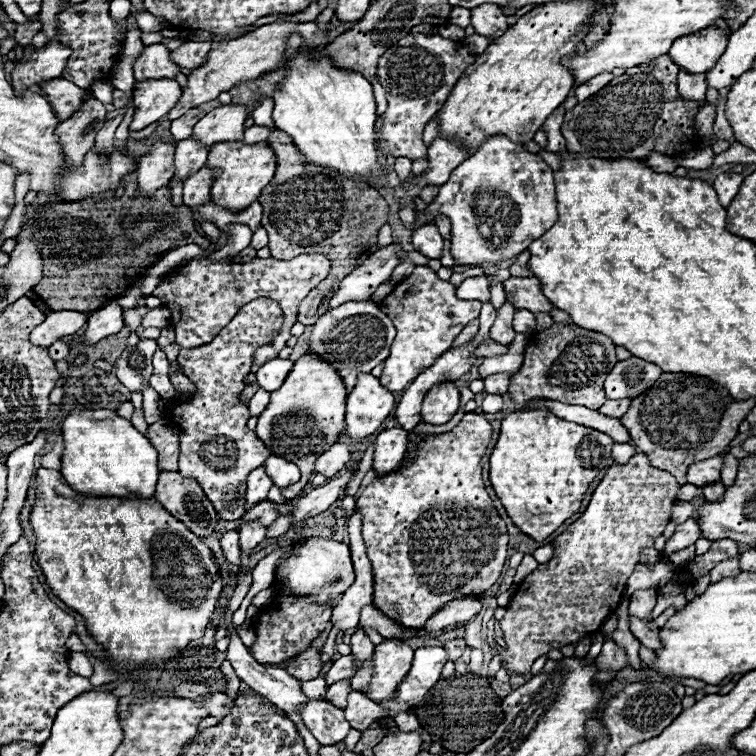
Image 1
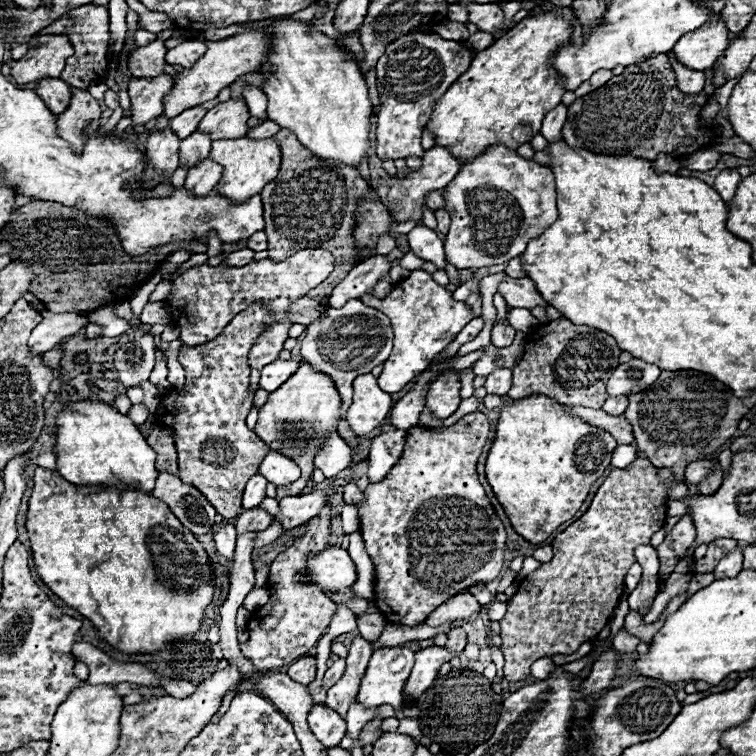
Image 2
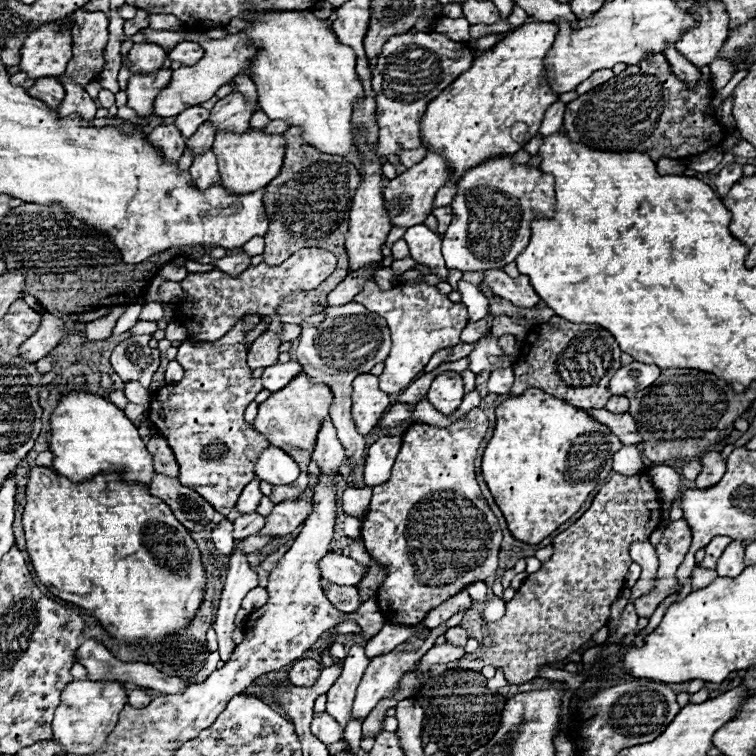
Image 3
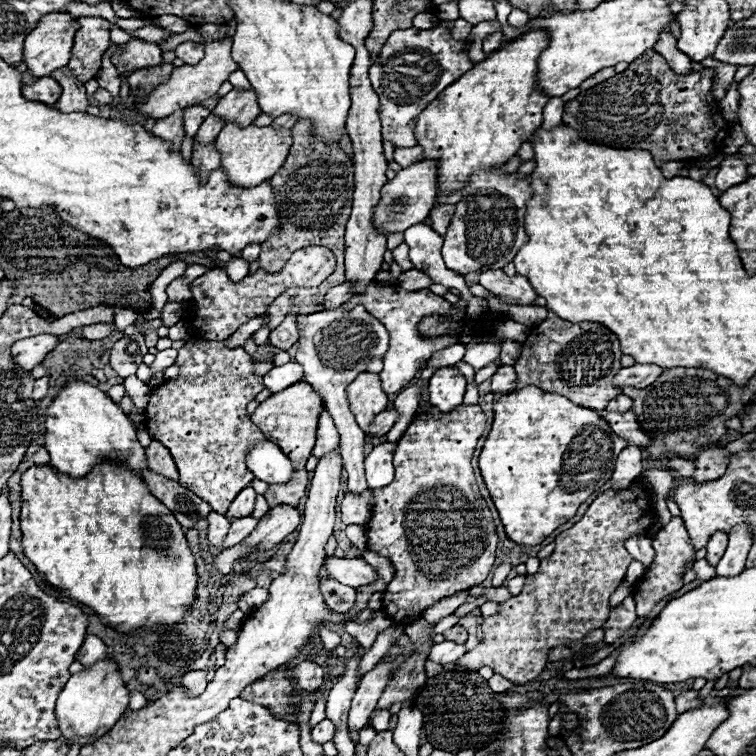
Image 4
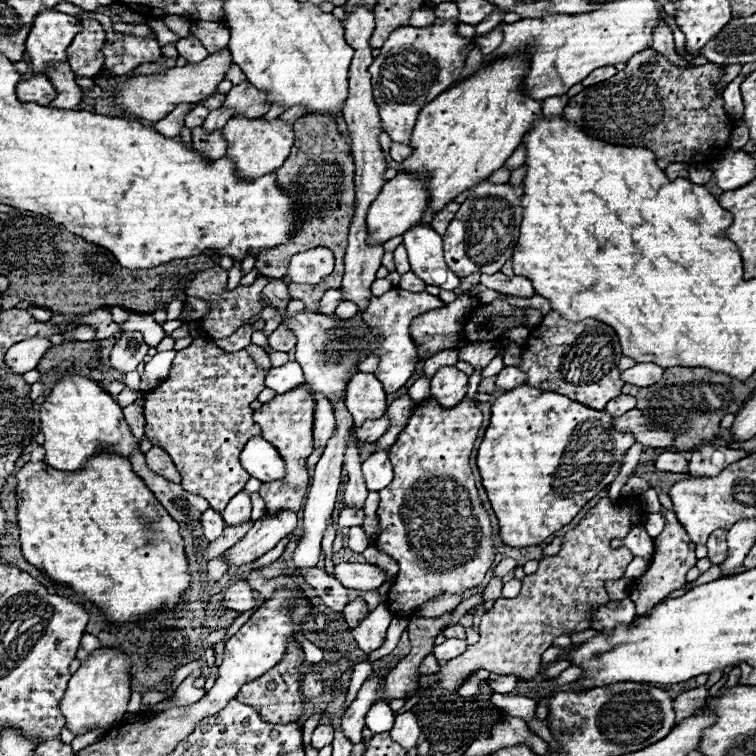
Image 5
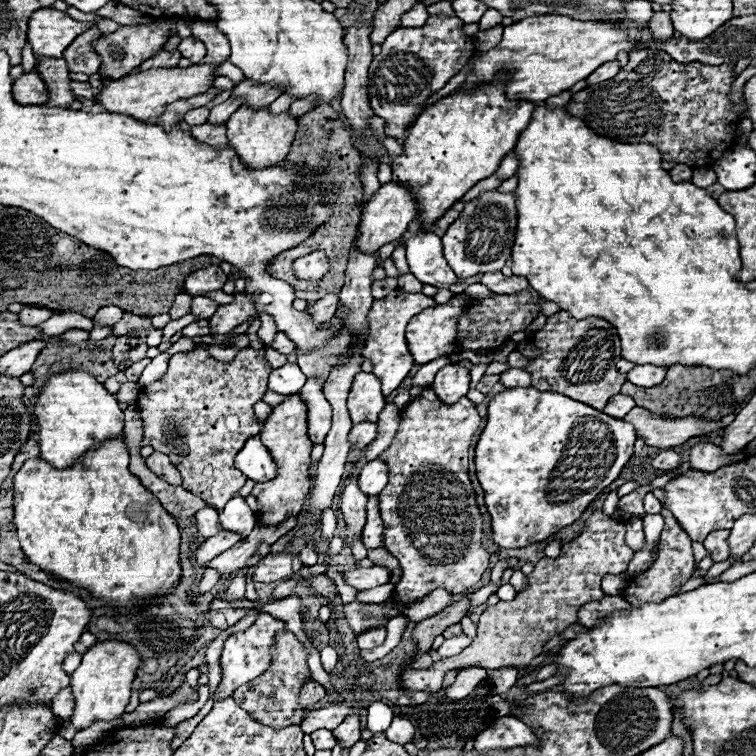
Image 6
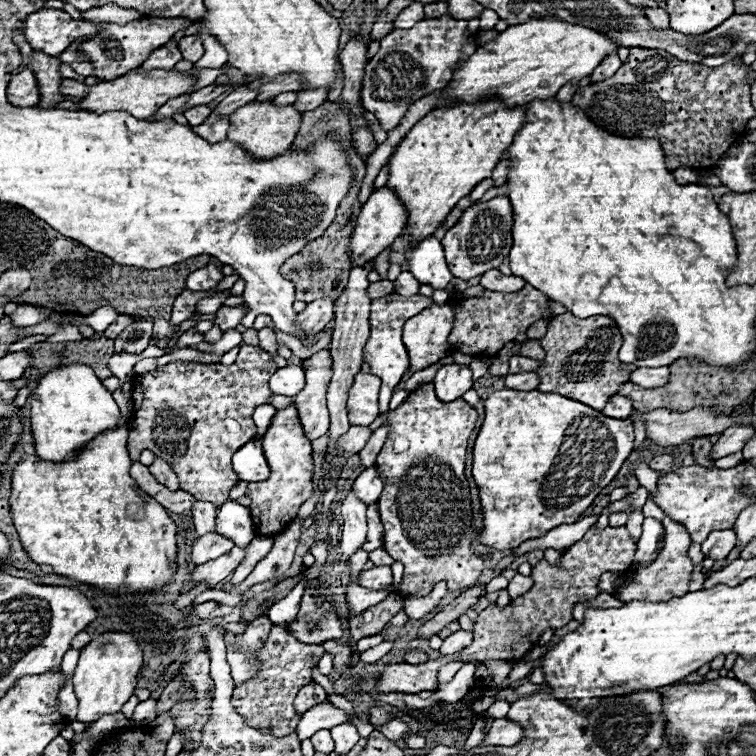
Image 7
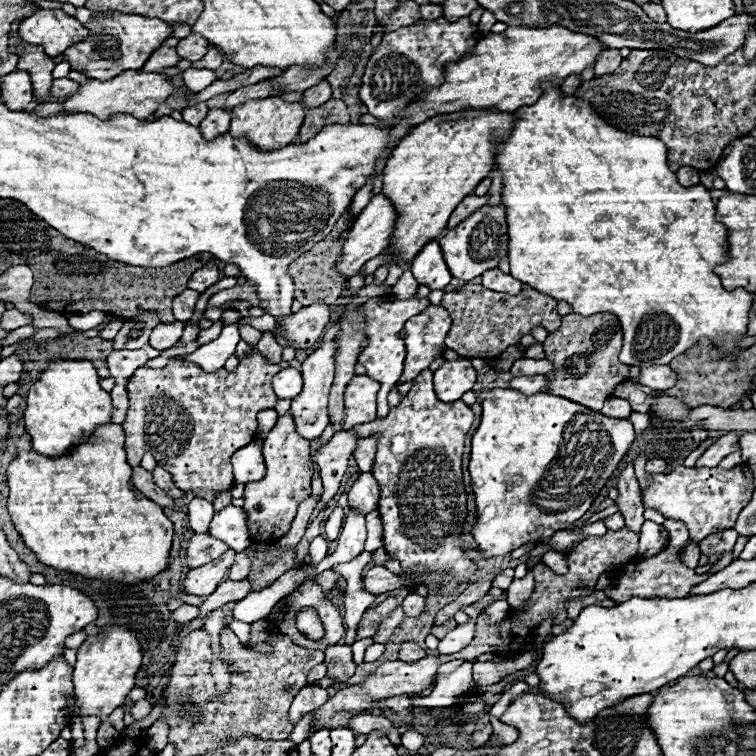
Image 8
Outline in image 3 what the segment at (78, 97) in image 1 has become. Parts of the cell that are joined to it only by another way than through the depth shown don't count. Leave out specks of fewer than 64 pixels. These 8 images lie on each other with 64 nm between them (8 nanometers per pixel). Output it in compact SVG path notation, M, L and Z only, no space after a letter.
M38 78L34 82L34 86L26 88L26 92L32 98L42 100L52 110L56 110L58 104L64 100L64 88L62 88L62 84L56 78Z

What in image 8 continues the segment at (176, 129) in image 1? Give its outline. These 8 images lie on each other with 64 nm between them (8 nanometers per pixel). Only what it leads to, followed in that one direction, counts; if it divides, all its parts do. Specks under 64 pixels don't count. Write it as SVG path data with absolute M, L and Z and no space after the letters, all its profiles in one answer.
M200 102L200 104L196 104L196 106L190 106L190 108L186 108L186 110L182 112L184 122L194 124L194 126L200 126L200 122L206 118L208 110L210 110L210 108L208 108L204 102Z

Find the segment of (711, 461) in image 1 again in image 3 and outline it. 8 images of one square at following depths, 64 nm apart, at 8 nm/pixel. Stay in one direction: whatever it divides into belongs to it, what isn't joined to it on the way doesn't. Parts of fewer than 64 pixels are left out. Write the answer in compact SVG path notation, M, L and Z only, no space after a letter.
M692 460L692 462L680 462L678 464L678 470L680 470L680 474L686 478L686 480L694 480L700 472L700 462L698 460Z

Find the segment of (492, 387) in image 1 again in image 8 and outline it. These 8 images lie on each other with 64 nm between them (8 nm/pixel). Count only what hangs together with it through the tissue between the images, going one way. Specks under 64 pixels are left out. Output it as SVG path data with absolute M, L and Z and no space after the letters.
M518 376L510 380L510 388L528 396L548 392L548 378L546 376Z

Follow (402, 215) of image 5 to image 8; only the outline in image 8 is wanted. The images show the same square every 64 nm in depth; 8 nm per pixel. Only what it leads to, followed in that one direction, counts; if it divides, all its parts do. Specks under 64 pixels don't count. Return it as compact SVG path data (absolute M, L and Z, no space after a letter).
M382 194L372 196L370 204L362 210L362 214L354 220L344 244L342 244L342 254L336 262L336 270L344 276L344 278L352 278L356 272L360 272L360 268L374 256L378 256L388 244L390 244L390 236L392 236L392 228L394 228L394 208L390 206L388 198L384 198Z

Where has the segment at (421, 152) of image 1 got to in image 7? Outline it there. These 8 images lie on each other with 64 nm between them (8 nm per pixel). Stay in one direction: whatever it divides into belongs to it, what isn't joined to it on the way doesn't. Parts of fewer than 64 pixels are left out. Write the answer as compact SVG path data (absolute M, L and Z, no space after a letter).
M448 16L426 18L408 30L392 30L380 40L380 50L372 56L364 68L362 104L370 110L382 128L390 132L396 128L406 110L434 90L442 90L454 72L454 64L464 60L476 50L476 34L468 32L466 20L454 20Z

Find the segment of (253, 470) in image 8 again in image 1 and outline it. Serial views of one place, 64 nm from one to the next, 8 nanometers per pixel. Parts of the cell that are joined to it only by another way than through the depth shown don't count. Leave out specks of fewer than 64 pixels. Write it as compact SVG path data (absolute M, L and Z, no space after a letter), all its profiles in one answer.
M268 456L268 460L262 464L266 474L272 478L272 482L278 486L278 488L286 488L294 482L300 480L300 470L296 464L280 458L280 456Z

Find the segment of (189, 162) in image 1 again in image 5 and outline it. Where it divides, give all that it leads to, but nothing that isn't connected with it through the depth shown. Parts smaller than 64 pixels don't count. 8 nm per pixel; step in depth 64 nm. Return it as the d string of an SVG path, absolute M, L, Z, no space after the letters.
M216 108L216 110L212 110L208 116L206 116L206 120L204 120L204 128L206 130L220 130L230 118L232 118L232 114L234 114L234 110L228 110L228 108Z

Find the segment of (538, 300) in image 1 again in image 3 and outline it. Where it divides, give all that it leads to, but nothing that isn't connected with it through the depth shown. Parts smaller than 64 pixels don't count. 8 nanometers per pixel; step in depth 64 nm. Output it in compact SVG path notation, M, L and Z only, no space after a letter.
M488 270L484 274L484 284L488 284L496 296L510 300L518 308L532 308L540 300L526 276L510 278L504 270Z

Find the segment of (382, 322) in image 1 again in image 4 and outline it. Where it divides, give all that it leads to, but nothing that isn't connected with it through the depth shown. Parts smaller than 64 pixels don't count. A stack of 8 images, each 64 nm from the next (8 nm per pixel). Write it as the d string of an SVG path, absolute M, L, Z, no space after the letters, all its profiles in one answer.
M356 306L350 312L338 310L324 310L308 316L298 316L296 326L300 332L296 362L304 366L304 380L322 396L326 402L328 412L332 414L336 428L340 432L340 450L344 460L344 470L348 472L346 492L348 494L362 494L368 490L364 478L364 432L358 428L346 400L346 386L356 378L356 374L366 370L370 358L382 358L388 350L388 332L386 328L372 318L364 306Z

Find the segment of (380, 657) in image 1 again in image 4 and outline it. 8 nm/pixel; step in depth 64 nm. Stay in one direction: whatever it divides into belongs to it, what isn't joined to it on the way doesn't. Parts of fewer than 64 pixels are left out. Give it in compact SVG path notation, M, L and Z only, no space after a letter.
M384 662L374 666L364 678L360 680L360 686L352 698L350 714L348 714L348 732L358 732L366 726L370 714L376 708L376 702L384 688L388 686L388 680L392 678L392 672L396 672L398 664Z

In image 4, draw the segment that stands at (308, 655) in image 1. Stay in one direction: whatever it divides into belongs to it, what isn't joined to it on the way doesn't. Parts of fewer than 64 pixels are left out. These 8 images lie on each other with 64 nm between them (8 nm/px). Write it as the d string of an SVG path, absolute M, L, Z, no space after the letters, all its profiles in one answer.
M310 660L298 664L298 666L292 670L292 676L296 678L298 688L302 688L302 690L308 692L308 694L320 690L320 686L322 686L322 682L324 682L324 670L322 670L316 662L310 662Z

